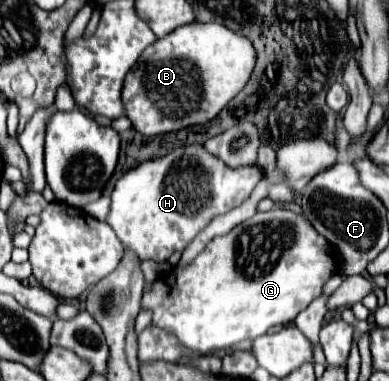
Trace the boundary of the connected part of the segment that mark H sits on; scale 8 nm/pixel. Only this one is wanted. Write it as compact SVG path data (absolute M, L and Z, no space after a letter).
M202 145L180 147L160 159L144 161L142 165L130 169L116 181L106 223L114 229L122 247L126 251L132 251L140 261L144 259L166 261L172 255L172 251L182 251L198 235L198 231L204 229L204 225L212 217L228 213L232 207L238 207L252 193L258 181L260 181L260 169L256 165L232 169L226 167L220 159L206 155Z

